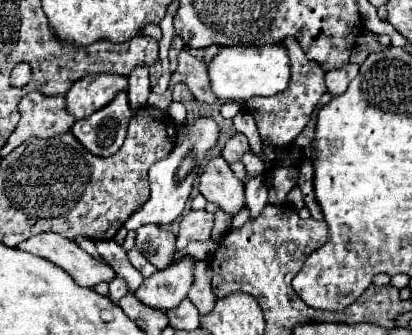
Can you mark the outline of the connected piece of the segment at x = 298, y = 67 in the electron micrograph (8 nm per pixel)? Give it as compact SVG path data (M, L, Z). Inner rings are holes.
M285 38L281 42L281 46L287 50L289 60L291 60L291 80L287 90L275 94L275 96L255 96L249 98L245 102L245 110L249 110L257 122L261 140L269 146L285 146L291 144L293 138L297 138L301 134L301 130L307 126L311 112L315 110L319 98L323 96L323 92L327 90L325 86L325 70L319 68L317 62L311 62L305 54L303 48L299 46L299 42L295 42L295 38Z

